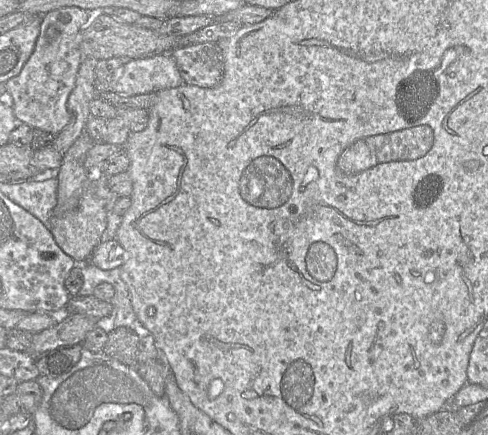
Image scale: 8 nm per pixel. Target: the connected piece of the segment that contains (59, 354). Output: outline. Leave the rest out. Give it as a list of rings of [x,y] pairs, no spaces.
[[[82,344],[59,347],[41,354],[30,354],[40,376],[56,378],[71,370],[80,360]]]

